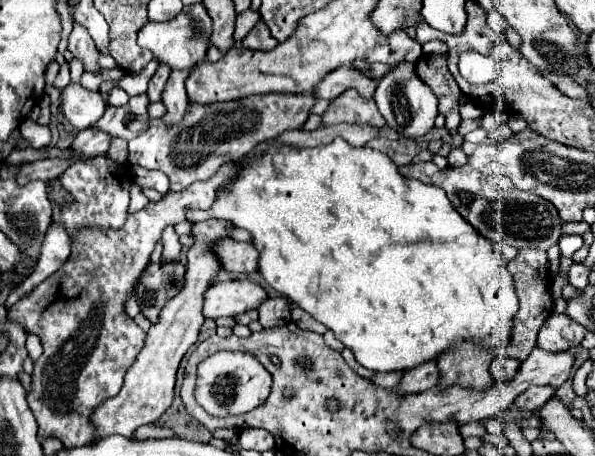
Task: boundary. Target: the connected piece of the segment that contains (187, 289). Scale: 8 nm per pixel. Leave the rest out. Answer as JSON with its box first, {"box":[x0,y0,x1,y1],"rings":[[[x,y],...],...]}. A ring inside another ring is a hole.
{"box":[93,219,231,439],"rings":[[[209,219],[209,221],[201,221],[193,227],[195,245],[187,251],[189,263],[187,263],[185,285],[179,291],[179,295],[175,295],[163,307],[159,321],[147,331],[145,347],[141,349],[135,363],[127,371],[125,383],[123,383],[119,395],[101,403],[101,407],[97,407],[93,411],[93,423],[97,423],[97,433],[95,433],[97,439],[105,437],[105,435],[115,435],[115,433],[125,435],[125,437],[133,437],[137,427],[157,421],[169,409],[169,405],[173,401],[175,373],[177,373],[177,367],[181,363],[181,357],[197,341],[199,329],[205,321],[205,317],[201,313],[203,293],[211,285],[211,279],[215,277],[215,273],[221,269],[219,261],[211,253],[207,253],[207,243],[225,237],[229,225],[231,223],[223,221],[223,219]]]}

